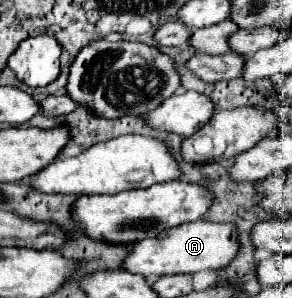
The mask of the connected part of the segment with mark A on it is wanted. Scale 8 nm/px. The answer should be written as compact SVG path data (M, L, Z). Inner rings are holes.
M205 219L171 227L169 231L161 231L161 235L153 239L143 239L141 243L133 243L131 251L121 263L121 269L143 277L197 273L203 269L217 271L229 265L229 261L233 261L233 255L237 255L237 233L233 229L235 229L233 223L213 223Z

